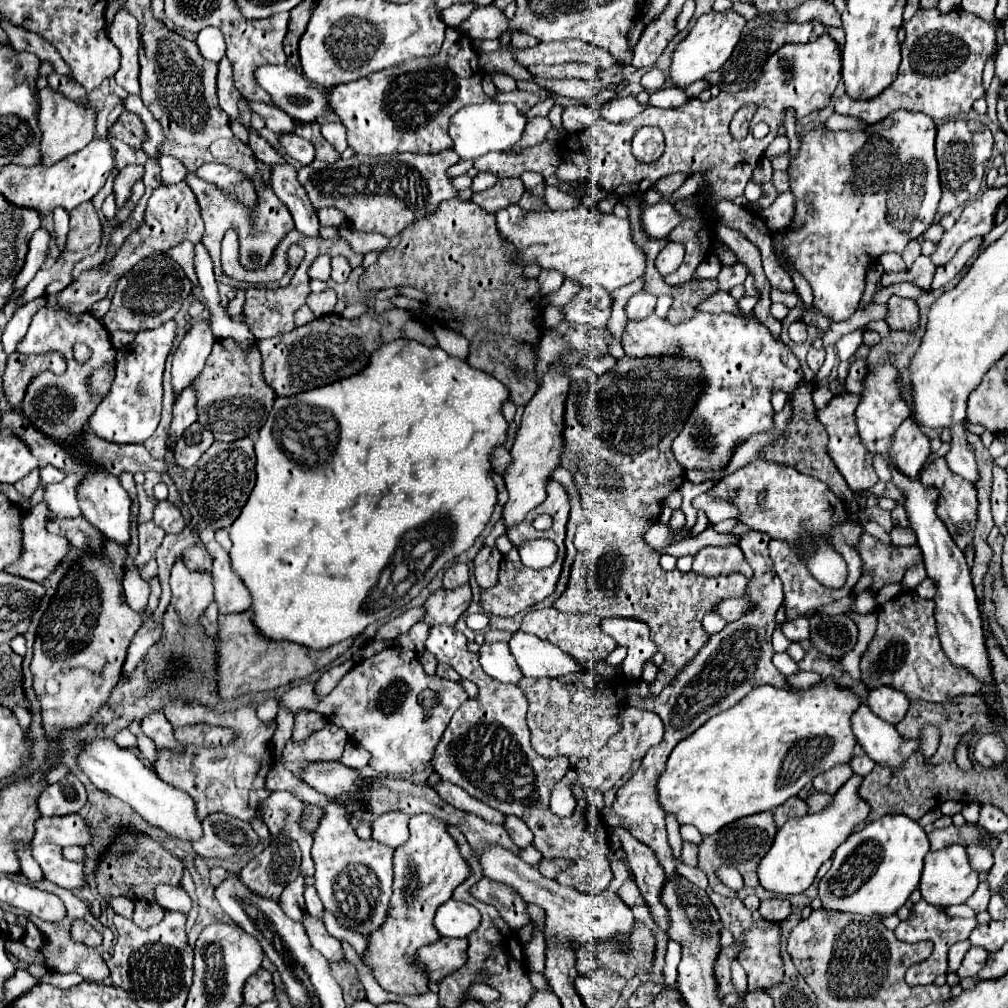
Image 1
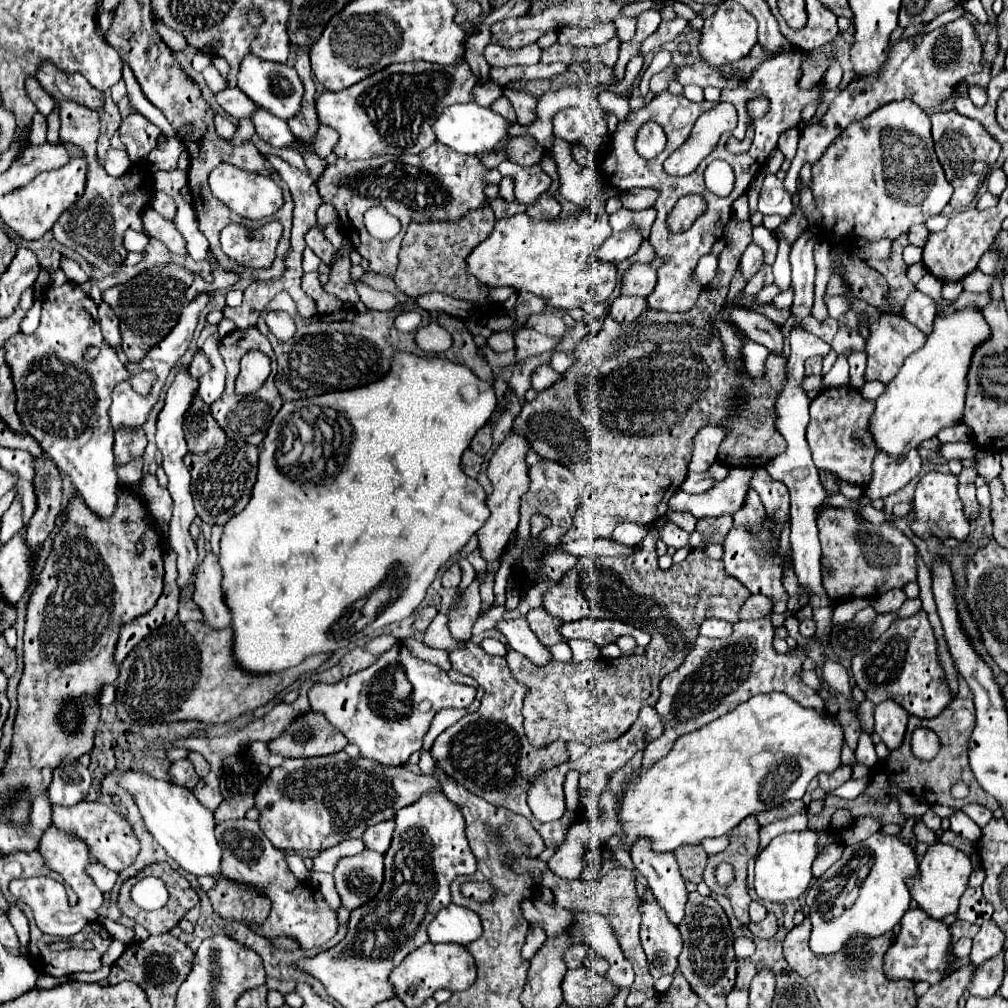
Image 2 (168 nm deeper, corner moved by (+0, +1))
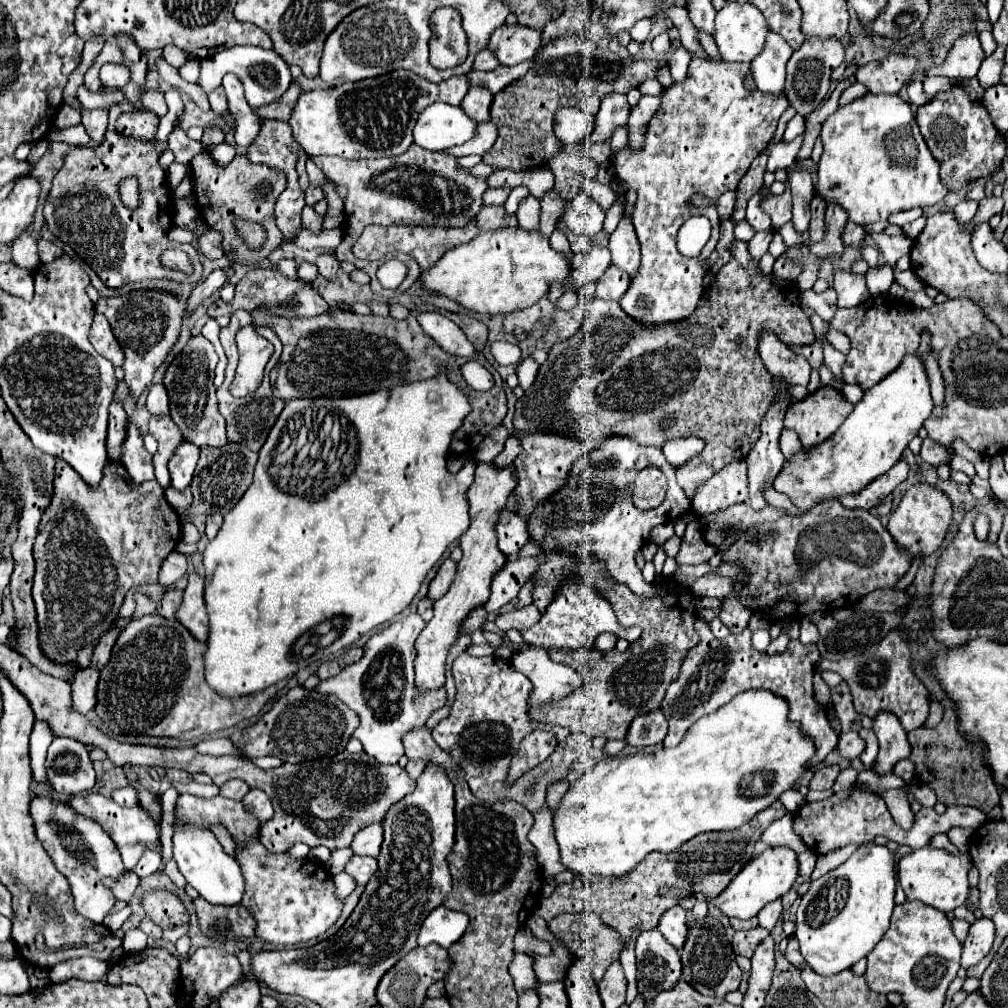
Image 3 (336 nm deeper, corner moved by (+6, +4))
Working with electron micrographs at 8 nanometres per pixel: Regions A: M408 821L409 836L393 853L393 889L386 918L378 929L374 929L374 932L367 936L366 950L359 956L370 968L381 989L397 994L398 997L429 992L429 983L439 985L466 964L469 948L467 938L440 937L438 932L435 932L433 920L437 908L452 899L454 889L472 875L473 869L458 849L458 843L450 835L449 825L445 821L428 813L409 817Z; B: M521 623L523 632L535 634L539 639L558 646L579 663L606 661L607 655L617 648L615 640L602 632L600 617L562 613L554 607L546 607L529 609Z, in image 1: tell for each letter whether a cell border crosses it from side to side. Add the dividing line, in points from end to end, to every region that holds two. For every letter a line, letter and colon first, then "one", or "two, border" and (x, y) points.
A: two, border (441, 937), (422, 945), (414, 955), (413, 962), (424, 971), (429, 982)
B: one

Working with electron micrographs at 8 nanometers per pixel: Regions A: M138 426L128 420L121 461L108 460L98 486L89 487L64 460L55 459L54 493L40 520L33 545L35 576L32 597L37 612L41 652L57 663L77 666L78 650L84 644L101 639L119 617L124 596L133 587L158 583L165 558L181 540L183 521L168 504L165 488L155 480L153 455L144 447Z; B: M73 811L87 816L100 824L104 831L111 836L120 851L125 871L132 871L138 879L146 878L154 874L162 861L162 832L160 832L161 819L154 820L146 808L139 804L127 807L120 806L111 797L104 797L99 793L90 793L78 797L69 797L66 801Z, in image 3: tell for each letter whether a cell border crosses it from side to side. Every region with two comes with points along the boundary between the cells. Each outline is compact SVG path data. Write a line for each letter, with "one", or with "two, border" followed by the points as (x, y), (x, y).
A: two, border (121, 461), (128, 474), (137, 483), (147, 479), (154, 479)
B: two, border (160, 855), (156, 851), (148, 849), (131, 870)

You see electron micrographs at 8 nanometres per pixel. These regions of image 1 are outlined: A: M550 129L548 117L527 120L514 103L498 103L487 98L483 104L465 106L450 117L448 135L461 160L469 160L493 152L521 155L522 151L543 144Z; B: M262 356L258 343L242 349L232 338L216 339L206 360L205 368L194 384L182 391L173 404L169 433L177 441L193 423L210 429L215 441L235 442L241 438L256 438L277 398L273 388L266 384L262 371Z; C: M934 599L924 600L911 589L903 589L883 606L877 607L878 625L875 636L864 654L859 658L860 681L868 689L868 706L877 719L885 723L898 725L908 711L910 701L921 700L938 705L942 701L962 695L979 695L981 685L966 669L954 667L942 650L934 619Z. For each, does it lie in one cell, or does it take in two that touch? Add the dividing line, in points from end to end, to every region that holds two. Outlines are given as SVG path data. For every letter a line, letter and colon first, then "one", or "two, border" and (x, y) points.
A: two, border (527, 120), (519, 139), (504, 151)
B: two, border (194, 384), (193, 386), (197, 393), (197, 423)
C: two, border (869, 691), (880, 686), (893, 687), (899, 690), (909, 701)

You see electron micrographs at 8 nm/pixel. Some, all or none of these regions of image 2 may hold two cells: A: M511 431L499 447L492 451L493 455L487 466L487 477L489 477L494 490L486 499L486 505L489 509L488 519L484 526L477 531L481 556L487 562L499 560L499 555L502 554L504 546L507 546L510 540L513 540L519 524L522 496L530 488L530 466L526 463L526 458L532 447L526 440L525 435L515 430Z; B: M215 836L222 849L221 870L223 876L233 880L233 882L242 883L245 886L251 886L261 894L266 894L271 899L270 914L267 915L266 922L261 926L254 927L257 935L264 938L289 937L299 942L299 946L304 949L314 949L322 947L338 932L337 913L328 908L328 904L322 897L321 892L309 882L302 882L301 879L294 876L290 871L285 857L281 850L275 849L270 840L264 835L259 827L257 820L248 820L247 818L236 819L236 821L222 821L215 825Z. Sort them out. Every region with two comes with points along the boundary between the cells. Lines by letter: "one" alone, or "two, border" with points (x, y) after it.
A: one
B: one

